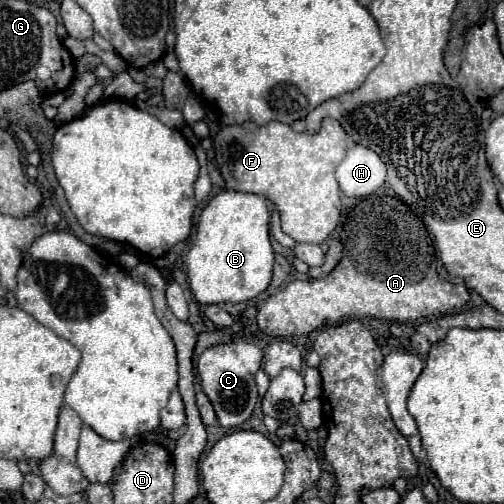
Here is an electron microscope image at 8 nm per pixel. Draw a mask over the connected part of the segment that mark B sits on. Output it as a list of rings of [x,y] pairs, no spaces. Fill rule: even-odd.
[[[225,190],[213,196],[197,222],[197,238],[185,258],[189,286],[199,304],[245,302],[271,282],[273,248],[269,242],[269,208],[259,194]]]

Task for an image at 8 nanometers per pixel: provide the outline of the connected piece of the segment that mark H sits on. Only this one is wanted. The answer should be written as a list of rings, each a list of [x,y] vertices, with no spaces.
[[[355,144],[337,166],[335,178],[345,196],[361,198],[377,192],[385,182],[385,174],[387,168],[383,160],[371,148]]]

